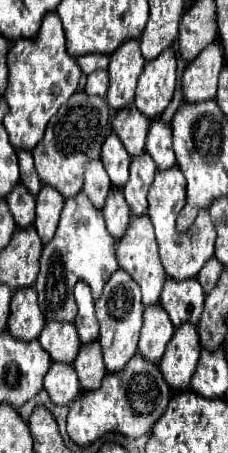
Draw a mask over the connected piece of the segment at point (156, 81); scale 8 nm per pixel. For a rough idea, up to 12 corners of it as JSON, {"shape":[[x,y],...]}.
{"shape":[[163,50],[137,82],[135,106],[157,118],[173,98],[177,56]]}

